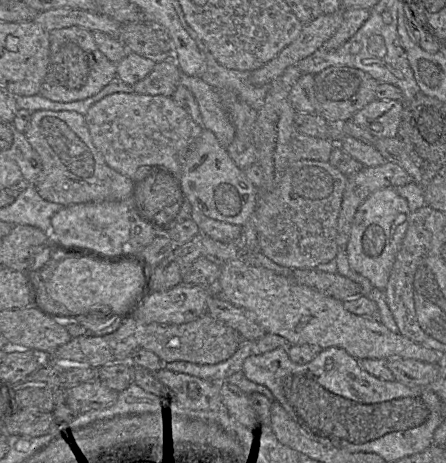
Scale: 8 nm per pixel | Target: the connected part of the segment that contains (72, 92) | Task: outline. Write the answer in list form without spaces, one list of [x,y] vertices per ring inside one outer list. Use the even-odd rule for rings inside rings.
[[[78,26],[49,32],[50,61],[39,94],[55,102],[84,100],[100,92],[117,78],[116,64],[97,47],[93,33]]]

